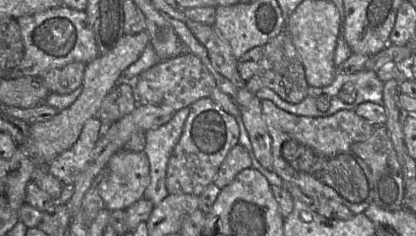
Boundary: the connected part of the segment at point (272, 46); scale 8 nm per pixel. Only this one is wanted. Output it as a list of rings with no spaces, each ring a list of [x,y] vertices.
[[[285,29],[266,44],[254,47],[241,56],[237,61],[237,70],[252,93],[268,87],[290,103],[301,102],[307,96],[309,85],[305,69]]]

